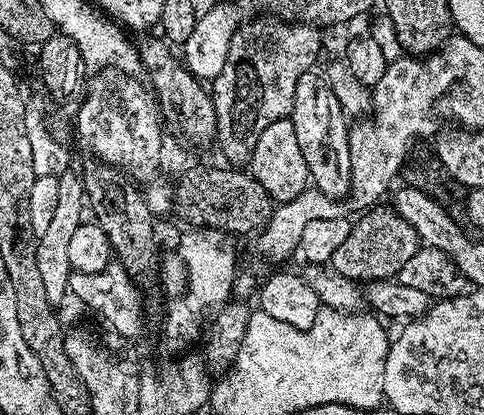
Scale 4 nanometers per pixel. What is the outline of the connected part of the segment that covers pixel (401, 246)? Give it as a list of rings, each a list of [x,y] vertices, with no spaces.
[[[369,208],[357,216],[360,218],[352,221],[350,235],[346,235],[342,247],[338,247],[332,256],[330,268],[333,273],[357,283],[392,279],[399,275],[403,265],[421,249],[422,242],[414,227],[399,217],[395,208],[380,208]]]

